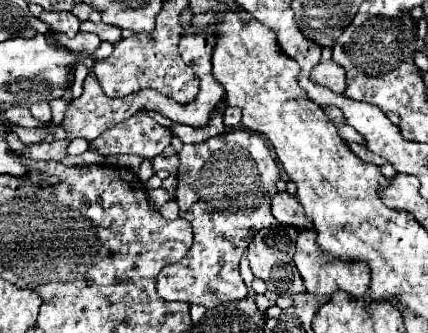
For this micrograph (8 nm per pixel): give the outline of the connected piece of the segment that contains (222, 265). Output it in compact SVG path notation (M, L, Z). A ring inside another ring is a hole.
M240 129L240 131L220 133L198 145L184 145L178 157L180 157L180 167L178 167L176 203L180 205L180 217L192 223L194 245L180 263L162 269L156 283L158 295L164 301L184 301L188 305L196 303L196 305L204 305L206 309L212 309L228 301L244 299L248 289L240 277L238 263L248 243L254 239L254 235L260 229L272 225L270 201L276 193L276 183L280 179L280 169L272 159L270 147L264 143L260 135Z

